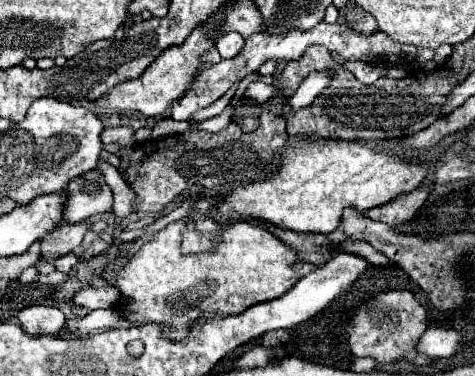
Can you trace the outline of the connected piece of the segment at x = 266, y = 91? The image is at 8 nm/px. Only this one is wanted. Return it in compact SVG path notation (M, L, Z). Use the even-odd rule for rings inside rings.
M252 82L248 88L246 88L246 96L256 100L256 102L266 102L270 100L272 96L276 94L276 88L270 86L270 84L264 84L264 82Z

